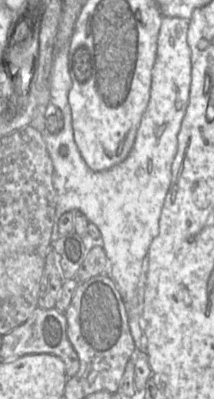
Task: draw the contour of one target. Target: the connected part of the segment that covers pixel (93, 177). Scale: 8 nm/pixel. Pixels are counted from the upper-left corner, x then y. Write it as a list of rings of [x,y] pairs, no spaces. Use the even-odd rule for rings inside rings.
[[[163,16],[162,18],[161,27],[159,30],[159,35],[158,35],[158,41],[157,41],[156,60],[155,60],[153,70],[152,70],[150,99],[143,113],[143,116],[141,118],[141,122],[137,130],[134,145],[129,155],[124,161],[122,161],[121,163],[105,171],[93,171],[87,166],[87,164],[85,163],[84,159],[82,158],[78,150],[78,147],[74,140],[74,133],[73,133],[73,127],[72,127],[72,112],[71,112],[71,107],[68,101],[68,93],[72,85],[71,76],[68,69],[68,55],[69,55],[70,41],[66,42],[65,44],[59,47],[59,50],[54,58],[54,62],[53,62],[53,66],[51,70],[51,76],[50,76],[50,103],[52,103],[53,105],[55,105],[61,110],[63,114],[63,118],[64,118],[63,129],[59,131],[58,133],[49,133],[47,130],[44,130],[41,132],[43,139],[45,141],[45,144],[47,145],[47,150],[49,152],[49,156],[53,164],[53,187],[55,189],[54,223],[56,222],[57,229],[58,229],[58,222],[63,213],[67,211],[80,211],[85,214],[89,222],[94,223],[98,227],[101,233],[102,241],[103,241],[103,249],[109,260],[109,271],[110,271],[111,278],[115,282],[118,288],[118,291],[121,295],[121,298],[126,306],[129,328],[130,328],[130,332],[131,332],[135,347],[138,351],[142,351],[145,353],[147,353],[146,336],[140,326],[140,316],[142,317],[143,294],[144,294],[144,287],[146,283],[148,250],[149,250],[152,240],[157,236],[159,232],[159,219],[160,219],[160,215],[161,215],[166,194],[171,184],[172,163],[173,163],[173,160],[178,148],[178,133],[180,131],[181,123],[186,113],[186,109],[188,107],[189,98],[190,98],[190,86],[191,86],[191,80],[192,80],[192,64],[191,64],[191,50],[187,42],[188,29],[189,29],[189,20],[187,19],[180,18],[180,17],[169,17],[169,16]]]

